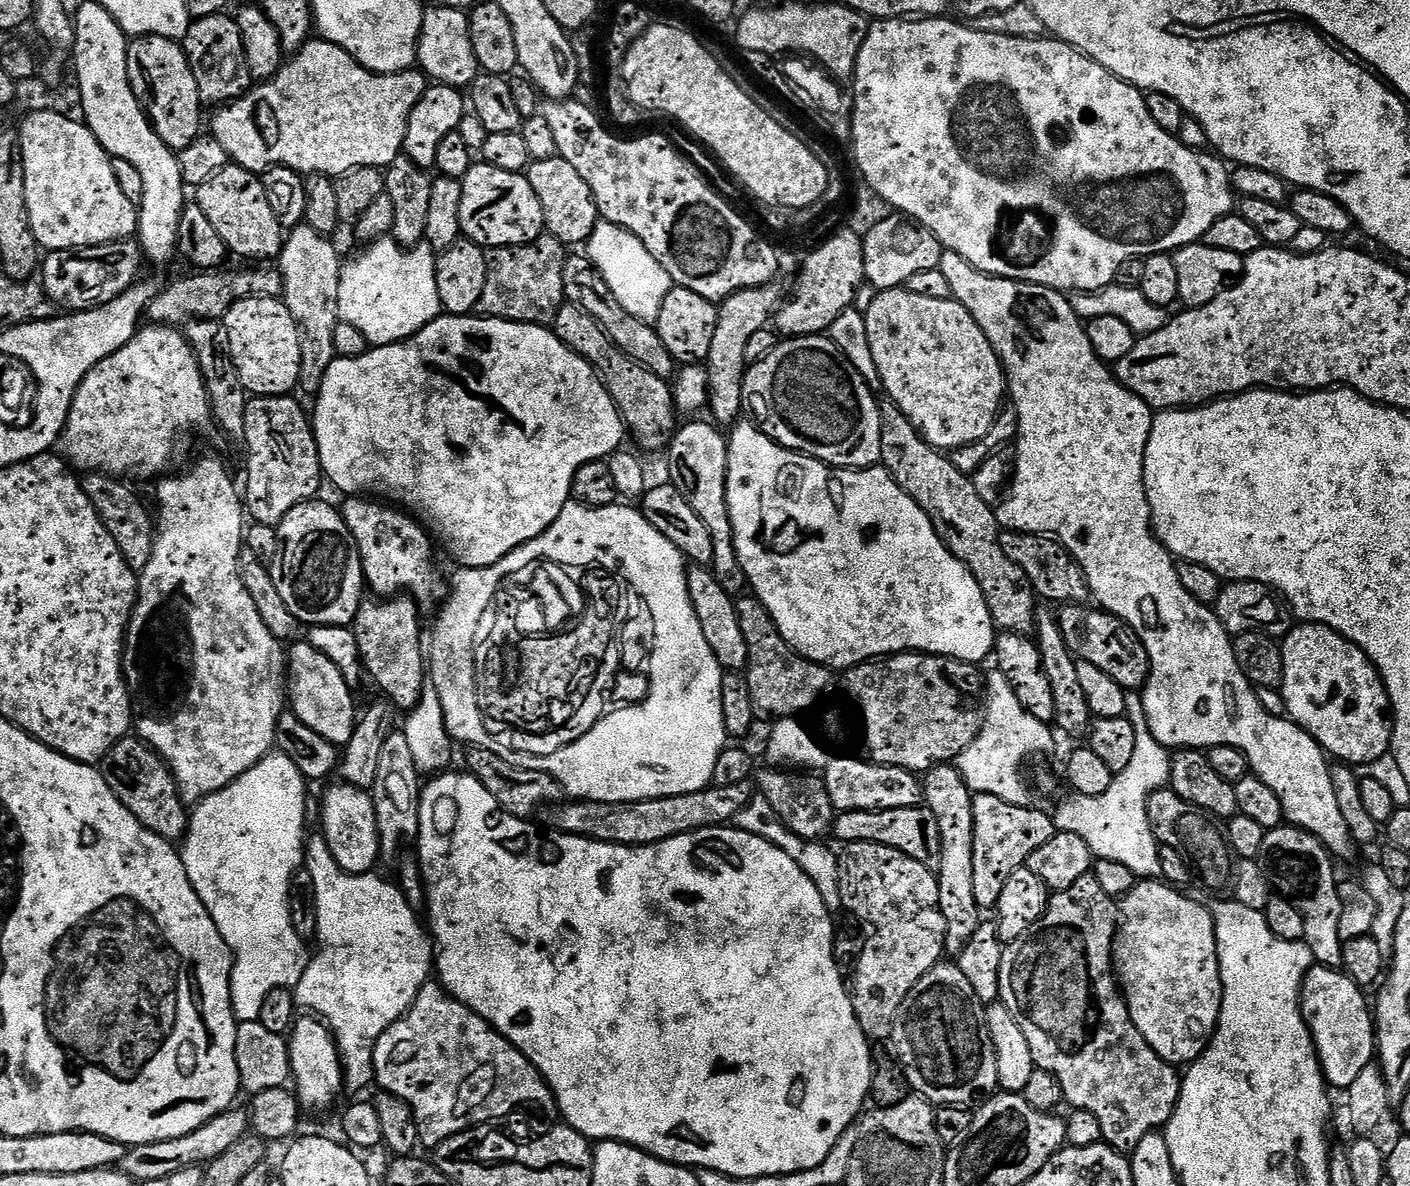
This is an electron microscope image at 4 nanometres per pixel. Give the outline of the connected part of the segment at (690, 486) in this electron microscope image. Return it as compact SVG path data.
M715 423L708 424L688 424L677 427L671 444L666 449L668 455L668 476L667 479L678 490L678 494L682 494L682 498L686 498L686 502L690 502L690 510L694 510L694 514L698 514L698 518L702 518L707 532L710 534L710 542L714 542L714 558L710 565L712 573L718 578L718 586L722 586L722 590L733 594L740 594L745 591L748 579L742 570L742 566L738 562L738 554L734 546L734 530L730 526L730 510L726 502L726 478L728 477L728 442L723 432Z

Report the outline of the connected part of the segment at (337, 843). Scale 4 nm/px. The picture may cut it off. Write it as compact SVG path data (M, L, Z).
M336 782L336 785L325 794L324 805L320 804L318 809L322 833L329 844L330 853L337 860L341 870L371 873L376 868L376 860L381 859L378 822L372 796L363 788Z

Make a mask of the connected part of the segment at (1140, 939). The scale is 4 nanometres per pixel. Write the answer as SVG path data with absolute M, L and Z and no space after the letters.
M1156 878L1137 883L1118 904L1123 935L1125 932L1128 936L1136 936L1136 940L1126 941L1124 949L1121 952L1119 949L1114 956L1114 975L1128 1004L1130 1018L1134 1026L1138 1026L1138 1034L1142 1034L1152 1049L1173 1066L1187 1066L1204 1052L1216 1031L1224 989L1216 949L1216 923L1212 921L1211 911L1180 892L1183 891Z

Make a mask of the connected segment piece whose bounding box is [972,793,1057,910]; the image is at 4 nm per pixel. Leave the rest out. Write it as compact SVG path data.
M982 793L973 795L974 802L974 898L978 898L978 906L982 910L995 909L998 898L1002 894L1002 886L1006 886L1006 878L1014 874L1014 870L1027 865L1030 854L1055 836L1056 825L1046 811L1039 812L1036 806L1022 807L1004 802L994 794Z

